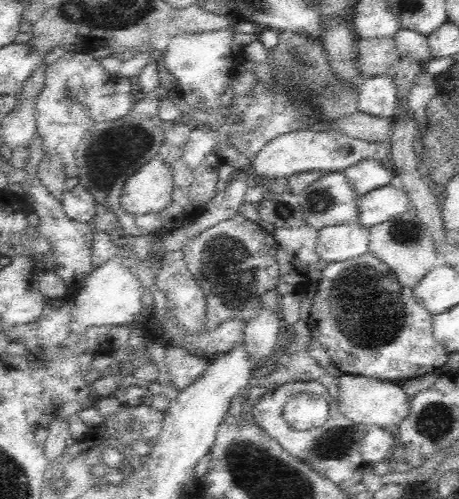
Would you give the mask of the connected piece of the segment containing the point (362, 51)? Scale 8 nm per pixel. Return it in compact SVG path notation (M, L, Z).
M394 38L356 39L355 49L357 66L365 79L386 75L391 66L397 65L400 57Z

